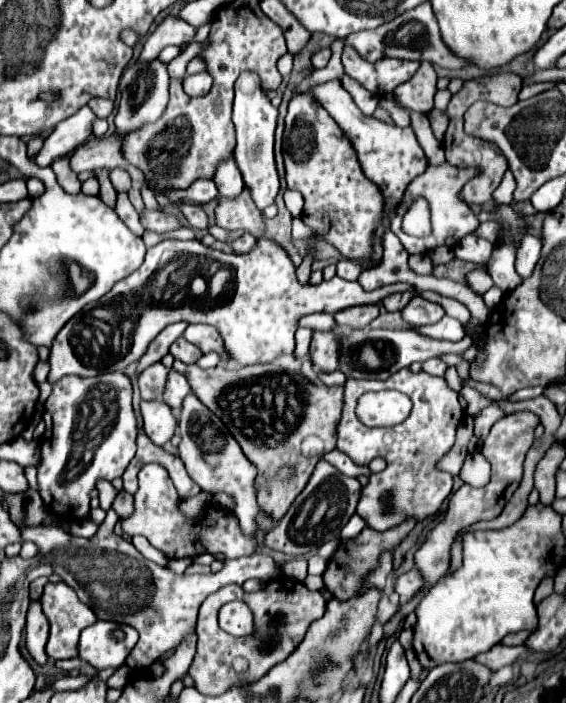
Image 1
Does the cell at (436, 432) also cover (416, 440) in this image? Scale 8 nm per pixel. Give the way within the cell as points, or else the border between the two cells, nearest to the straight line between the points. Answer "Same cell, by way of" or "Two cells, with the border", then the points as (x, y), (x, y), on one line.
Same cell, by way of (427, 433)

